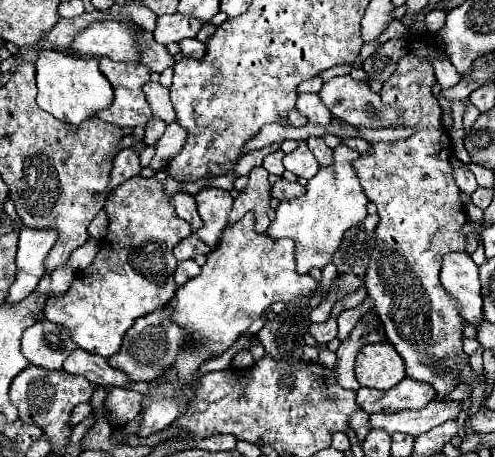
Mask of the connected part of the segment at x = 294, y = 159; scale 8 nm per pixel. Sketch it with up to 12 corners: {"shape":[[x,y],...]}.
{"shape":[[305,140],[295,152],[285,154],[283,164],[295,176],[309,180],[319,164]]}

